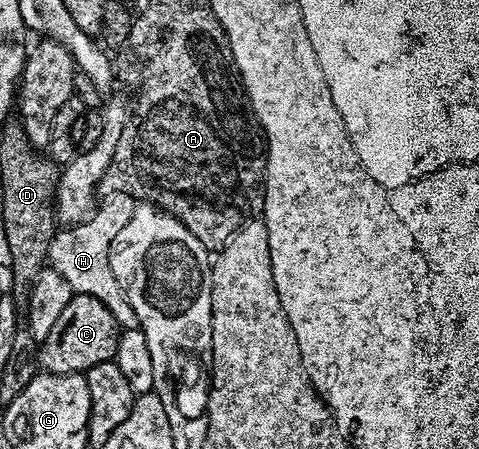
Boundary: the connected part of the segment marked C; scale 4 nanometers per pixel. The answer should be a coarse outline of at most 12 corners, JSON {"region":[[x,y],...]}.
{"region":[[74,293],[35,361],[84,373],[116,358],[115,315]]}

